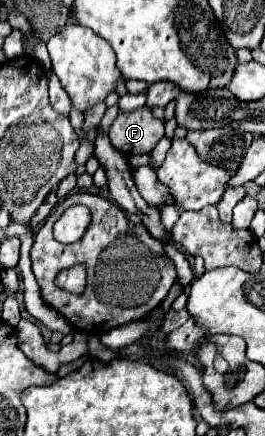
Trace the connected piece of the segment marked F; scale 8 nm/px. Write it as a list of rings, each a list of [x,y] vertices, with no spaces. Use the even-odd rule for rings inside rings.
[[[148,108],[134,112],[120,112],[108,132],[110,144],[124,156],[148,154],[164,136],[164,120],[152,116]]]

